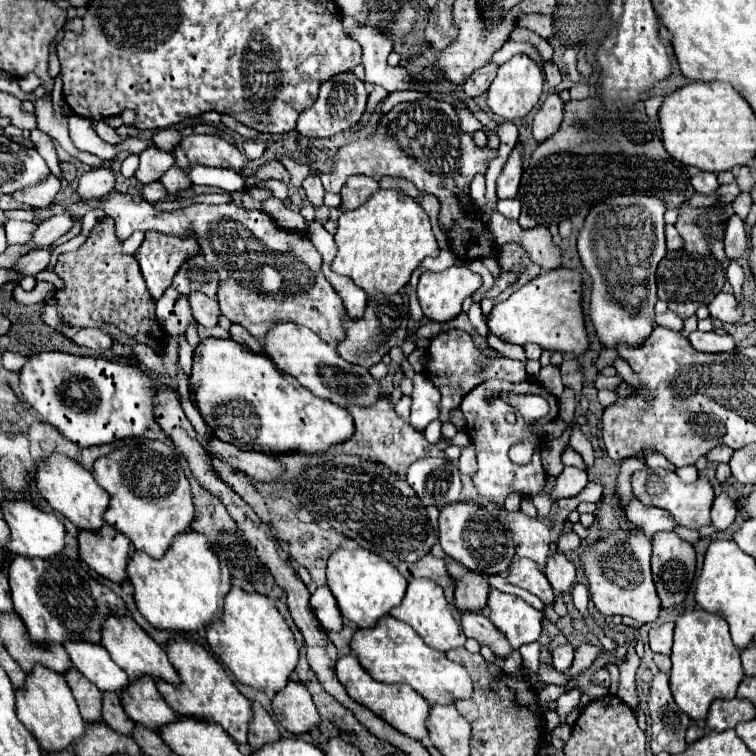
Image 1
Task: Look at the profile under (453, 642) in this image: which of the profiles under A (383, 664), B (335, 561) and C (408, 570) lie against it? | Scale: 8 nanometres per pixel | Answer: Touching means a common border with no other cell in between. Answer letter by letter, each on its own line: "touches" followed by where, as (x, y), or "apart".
A: touches (417, 634)
B: touches (401, 600)
C: touches (436, 584)

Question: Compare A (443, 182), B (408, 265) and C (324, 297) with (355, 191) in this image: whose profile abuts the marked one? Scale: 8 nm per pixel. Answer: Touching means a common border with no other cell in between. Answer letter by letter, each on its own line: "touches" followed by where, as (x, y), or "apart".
A: touches (356, 175)
B: touches (362, 203)
C: apart

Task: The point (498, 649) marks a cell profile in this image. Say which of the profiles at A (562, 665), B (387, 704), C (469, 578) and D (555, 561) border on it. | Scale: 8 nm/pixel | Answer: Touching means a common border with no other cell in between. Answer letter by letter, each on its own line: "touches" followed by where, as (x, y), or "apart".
A: apart
B: apart
C: touches (471, 611)
D: apart

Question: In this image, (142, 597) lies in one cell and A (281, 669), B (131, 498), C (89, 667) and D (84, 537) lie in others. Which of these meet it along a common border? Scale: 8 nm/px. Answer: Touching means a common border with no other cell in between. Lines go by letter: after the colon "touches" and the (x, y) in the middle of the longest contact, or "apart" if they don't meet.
A: touches (222, 609)
B: touches (165, 552)
C: apart
D: touches (126, 564)

